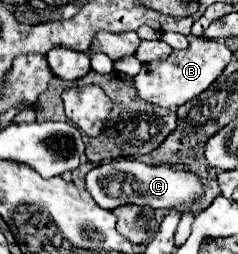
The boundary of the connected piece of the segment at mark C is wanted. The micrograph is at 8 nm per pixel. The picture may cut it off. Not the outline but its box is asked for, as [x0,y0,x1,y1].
[86,160,204,212]

